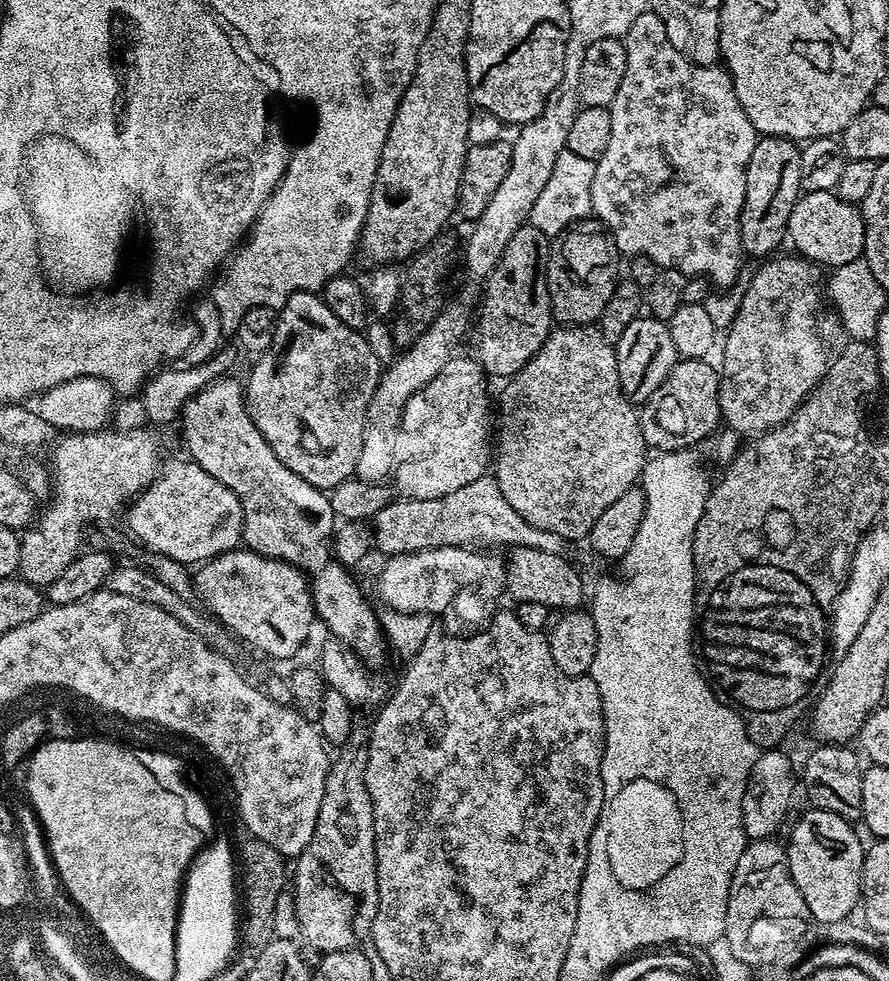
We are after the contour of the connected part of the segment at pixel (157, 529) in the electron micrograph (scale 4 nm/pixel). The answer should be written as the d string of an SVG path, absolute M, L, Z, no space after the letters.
M183 458L163 469L148 488L127 505L128 528L145 544L149 553L160 553L185 566L200 566L226 551L241 547L244 539L244 515L238 498L218 478L210 478L202 466Z

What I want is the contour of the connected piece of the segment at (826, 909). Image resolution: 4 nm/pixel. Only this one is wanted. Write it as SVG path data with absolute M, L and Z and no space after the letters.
M812 808L808 813L801 815L794 826L790 839L786 844L788 853L788 869L792 880L798 886L802 898L808 907L808 915L813 921L820 924L834 926L839 920L849 919L852 911L857 911L861 903L860 875L864 869L865 845L860 845L860 836L855 832L853 825L843 820L838 814L830 814L821 808Z

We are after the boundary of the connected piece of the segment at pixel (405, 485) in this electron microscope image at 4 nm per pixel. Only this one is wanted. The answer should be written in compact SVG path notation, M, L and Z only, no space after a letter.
M455 356L422 391L407 400L400 419L402 455L393 475L399 499L445 497L487 473L492 460L490 428L494 426L487 382L479 361Z

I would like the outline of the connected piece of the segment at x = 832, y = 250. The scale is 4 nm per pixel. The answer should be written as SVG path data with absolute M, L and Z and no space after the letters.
M835 191L801 193L790 214L787 237L804 259L824 268L837 268L861 259L865 248L865 222L859 207L837 196Z

